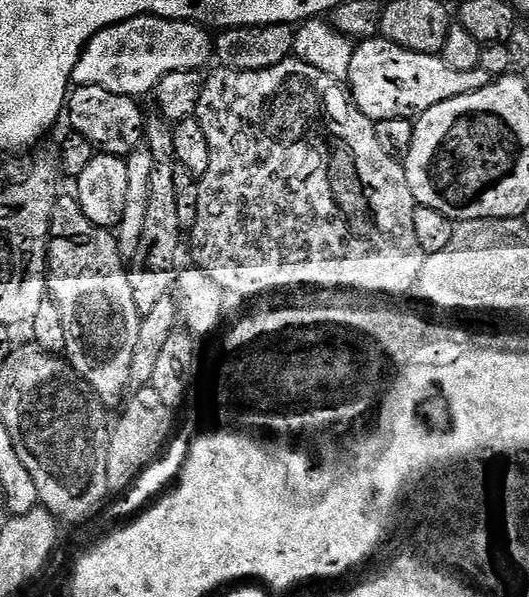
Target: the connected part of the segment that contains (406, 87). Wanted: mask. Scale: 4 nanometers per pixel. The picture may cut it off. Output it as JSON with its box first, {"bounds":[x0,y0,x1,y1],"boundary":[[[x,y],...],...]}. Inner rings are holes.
{"bounds":[347,38,493,122],"boundary":[[[364,38],[356,45],[347,73],[349,93],[361,113],[375,122],[400,116],[424,114],[433,104],[441,104],[453,96],[477,92],[493,77],[482,66],[474,70],[458,70],[439,54],[422,54],[406,50],[387,38]],[[351,82],[351,86],[350,86]]]}

